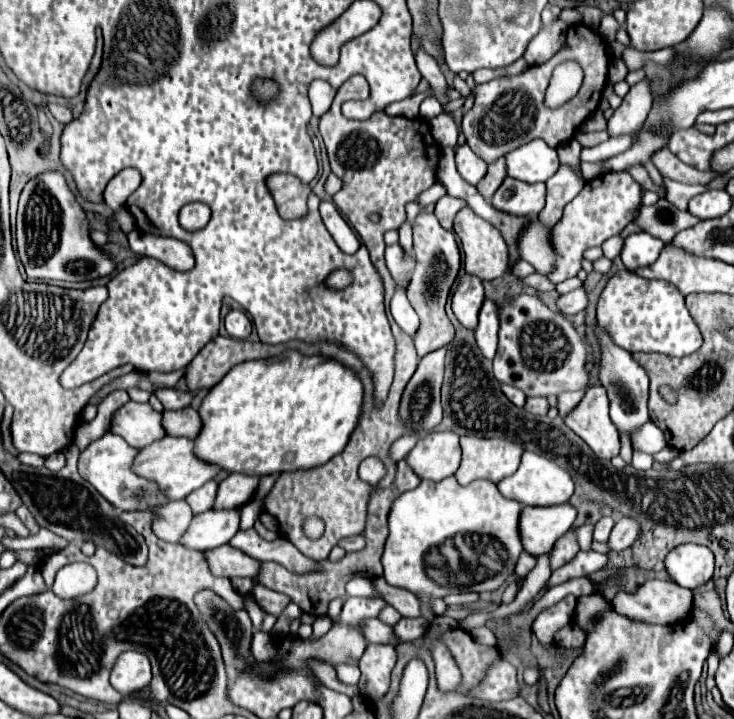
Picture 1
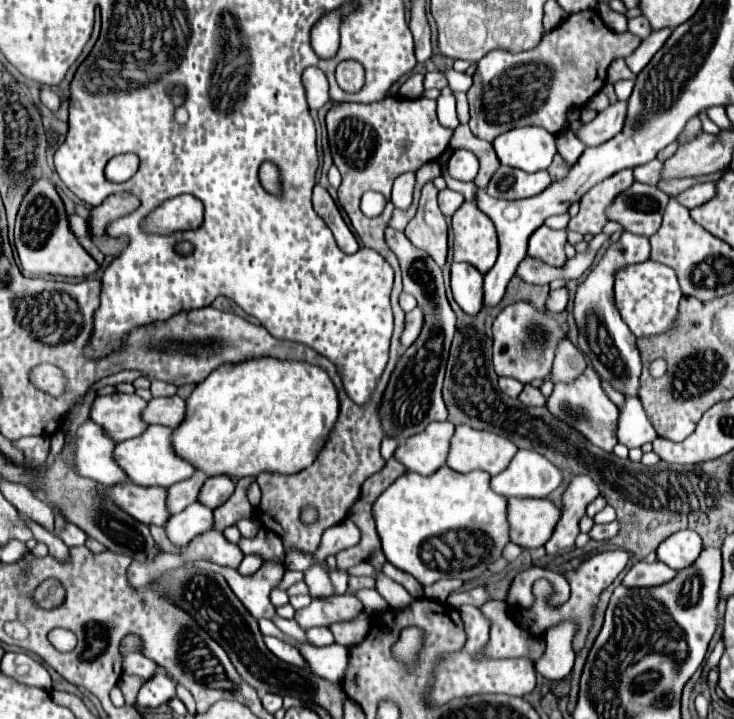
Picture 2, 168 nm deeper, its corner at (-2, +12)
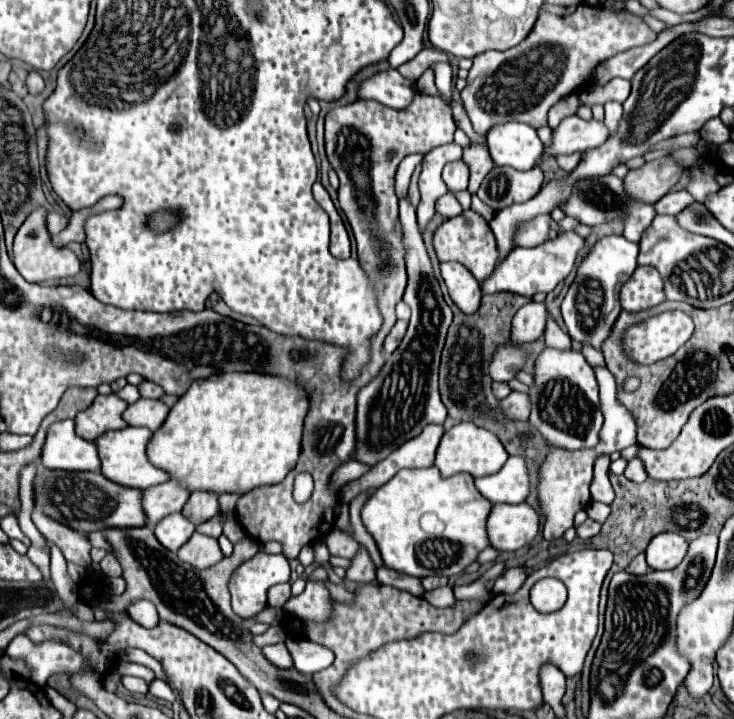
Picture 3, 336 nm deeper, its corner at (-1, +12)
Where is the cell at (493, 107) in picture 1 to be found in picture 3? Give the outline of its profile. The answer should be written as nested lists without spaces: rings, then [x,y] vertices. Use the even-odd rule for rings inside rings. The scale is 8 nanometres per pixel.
[[[580,4],[576,8],[576,12],[572,12],[568,16],[556,16],[550,12],[540,12],[540,16],[538,16],[532,32],[528,34],[528,40],[524,40],[524,44],[518,44],[516,48],[510,48],[504,52],[488,50],[488,52],[482,52],[480,56],[474,58],[474,64],[472,64],[468,78],[466,78],[468,84],[460,92],[462,104],[464,104],[464,108],[472,120],[474,130],[482,136],[494,124],[502,124],[502,122],[510,122],[510,120],[530,124],[532,128],[544,126],[548,110],[560,98],[564,98],[572,92],[578,92],[602,60],[608,60],[608,58],[612,58],[618,52],[624,52],[628,48],[650,44],[652,40],[656,40],[656,32],[652,32],[648,28],[648,24],[644,24],[642,16],[636,16],[624,8],[604,8],[604,6]]]

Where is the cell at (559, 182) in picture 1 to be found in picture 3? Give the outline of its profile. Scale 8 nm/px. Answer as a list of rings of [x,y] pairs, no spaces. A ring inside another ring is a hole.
[[[536,216],[532,220],[532,224],[520,224],[518,226],[518,232],[516,232],[516,246],[522,246],[522,248],[530,248],[530,246],[538,246],[540,242],[546,242],[548,240],[548,222],[550,222],[550,216]]]

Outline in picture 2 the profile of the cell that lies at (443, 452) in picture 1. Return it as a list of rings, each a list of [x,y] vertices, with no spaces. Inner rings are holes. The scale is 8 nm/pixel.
[[[433,422],[417,436],[407,438],[407,442],[395,450],[395,458],[407,466],[409,472],[429,476],[445,466],[453,432],[455,426],[451,422]]]

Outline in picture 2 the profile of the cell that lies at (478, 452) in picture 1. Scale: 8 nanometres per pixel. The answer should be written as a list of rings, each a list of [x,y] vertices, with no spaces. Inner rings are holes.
[[[457,426],[455,436],[451,438],[447,466],[461,474],[485,470],[495,476],[509,466],[517,450],[519,448],[507,436],[473,430],[469,426]]]

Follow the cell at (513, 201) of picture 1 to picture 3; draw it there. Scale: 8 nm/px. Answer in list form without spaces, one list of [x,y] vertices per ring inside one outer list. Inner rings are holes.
[[[494,166],[482,180],[476,196],[494,210],[506,208],[516,202],[526,202],[542,188],[542,170],[536,166],[520,172],[508,166]]]

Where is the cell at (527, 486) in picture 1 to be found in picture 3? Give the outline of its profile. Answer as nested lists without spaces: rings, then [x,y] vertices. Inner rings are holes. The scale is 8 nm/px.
[[[510,456],[508,462],[496,474],[476,478],[474,484],[478,492],[486,496],[486,500],[490,500],[492,504],[524,502],[530,490],[530,478],[528,478],[528,468],[524,464],[524,458]]]

